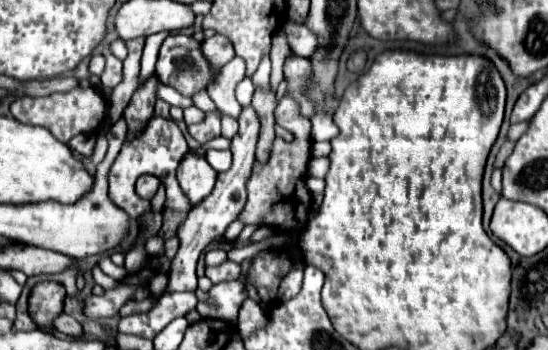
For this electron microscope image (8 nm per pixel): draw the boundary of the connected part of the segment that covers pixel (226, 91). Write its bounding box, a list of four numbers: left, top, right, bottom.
[206,56,246,118]

